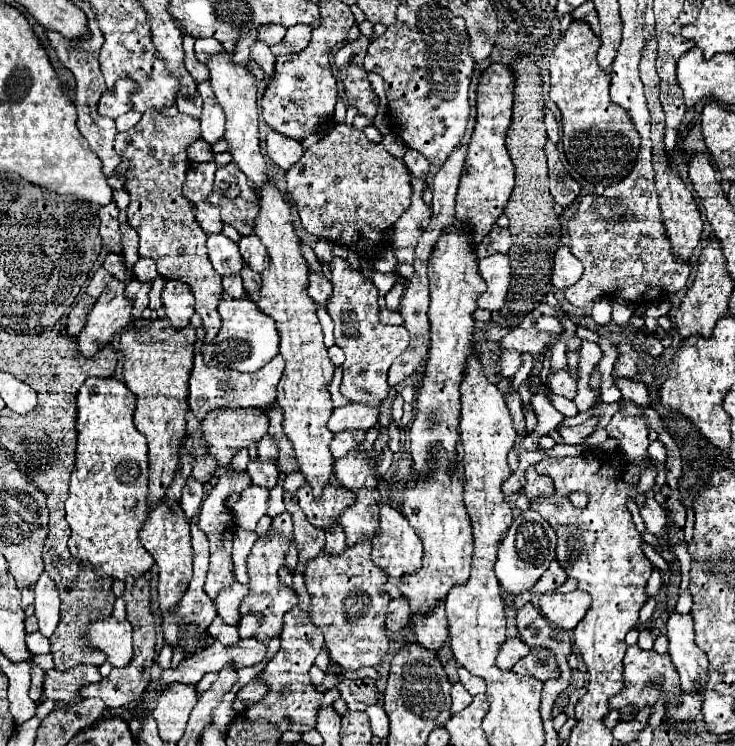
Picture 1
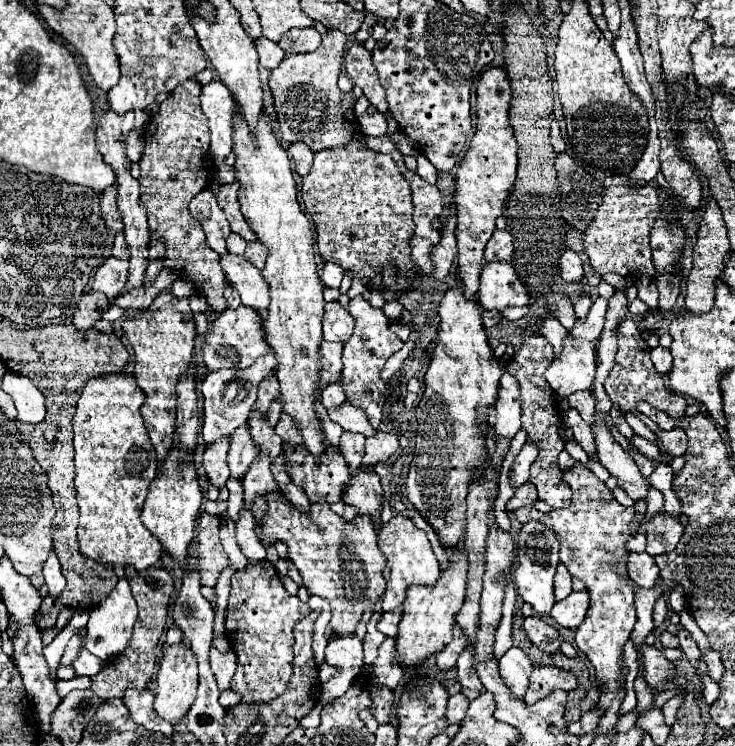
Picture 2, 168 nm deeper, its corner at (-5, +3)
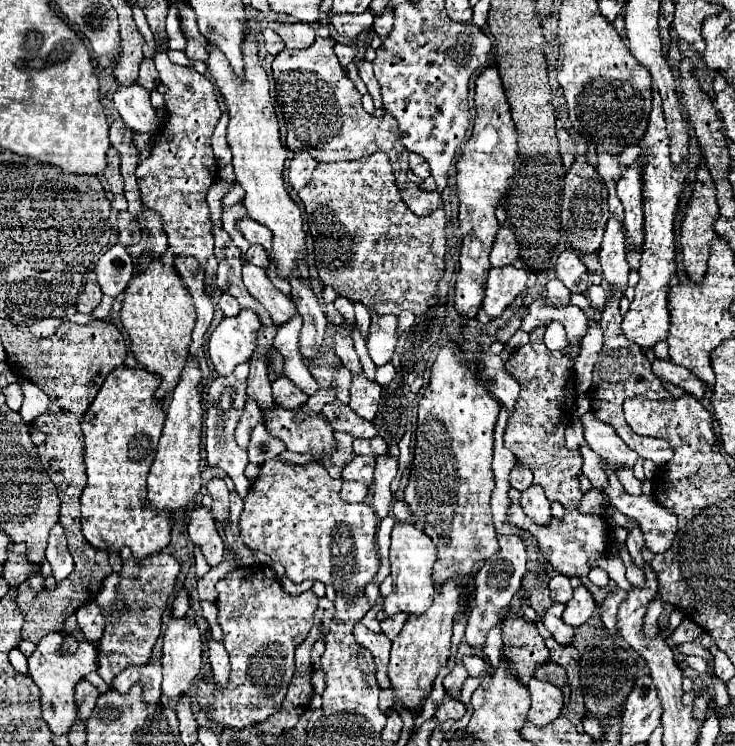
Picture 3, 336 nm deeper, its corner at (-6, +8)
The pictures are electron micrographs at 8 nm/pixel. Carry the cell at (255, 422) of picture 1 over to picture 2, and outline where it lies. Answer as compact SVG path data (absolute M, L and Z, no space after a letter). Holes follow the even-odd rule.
M228 439L218 441L216 445L210 445L204 453L206 477L216 489L226 487L226 481L230 477L230 471L226 465L226 453L228 453Z

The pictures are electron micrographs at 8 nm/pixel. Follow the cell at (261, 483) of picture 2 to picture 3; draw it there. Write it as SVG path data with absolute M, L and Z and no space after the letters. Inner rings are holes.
M263 422L253 428L253 432L251 432L251 444L249 444L249 448L247 448L249 462L253 462L253 464L263 464L263 462L267 462L267 460L279 456L283 450L285 450L283 444L279 444L279 440L275 440L275 438L267 432L267 428L265 428Z

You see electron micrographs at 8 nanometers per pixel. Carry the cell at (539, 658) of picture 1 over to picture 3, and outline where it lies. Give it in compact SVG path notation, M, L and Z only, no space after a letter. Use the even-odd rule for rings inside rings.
M531 678L527 688L531 692L531 708L529 708L527 718L539 726L555 720L563 708L561 690L555 684L543 682L539 678Z

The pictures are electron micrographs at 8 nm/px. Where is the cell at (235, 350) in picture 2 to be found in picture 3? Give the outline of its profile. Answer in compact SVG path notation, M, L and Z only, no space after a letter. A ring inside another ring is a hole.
M241 310L237 316L223 318L209 336L209 358L219 374L229 374L241 362L249 362L255 352L259 316L253 310Z

